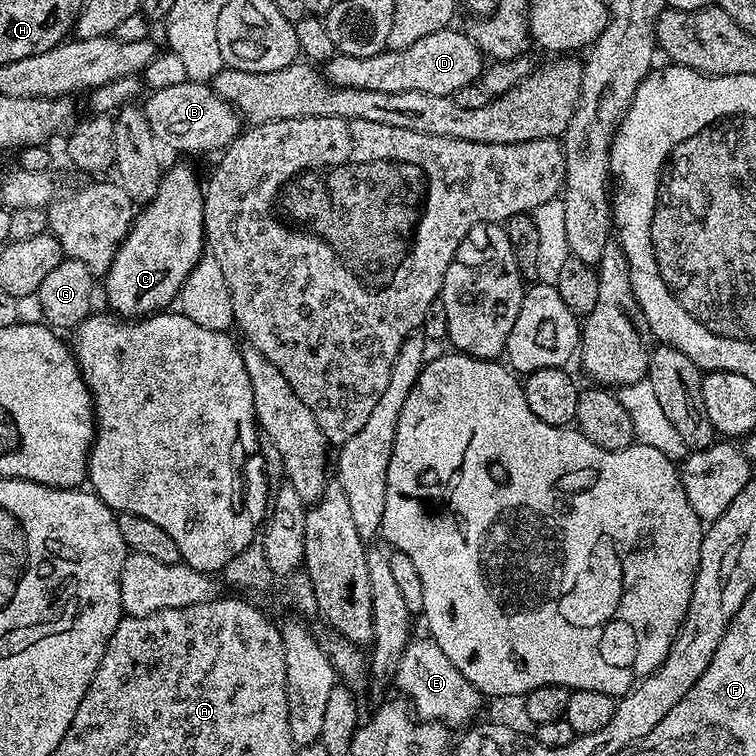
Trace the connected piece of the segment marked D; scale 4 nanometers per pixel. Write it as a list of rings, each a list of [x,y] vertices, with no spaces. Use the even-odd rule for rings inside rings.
[[[449,26],[426,38],[418,38],[414,46],[388,48],[370,58],[354,58],[337,54],[323,65],[322,71],[330,84],[338,88],[386,90],[387,93],[421,92],[455,97],[462,86],[479,81],[486,67],[486,57],[467,31],[455,32]]]

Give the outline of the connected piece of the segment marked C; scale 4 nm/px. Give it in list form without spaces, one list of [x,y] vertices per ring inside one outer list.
[[[176,164],[161,175],[153,200],[135,213],[132,229],[102,277],[109,309],[121,318],[143,318],[167,309],[205,252],[202,184],[186,165]]]

